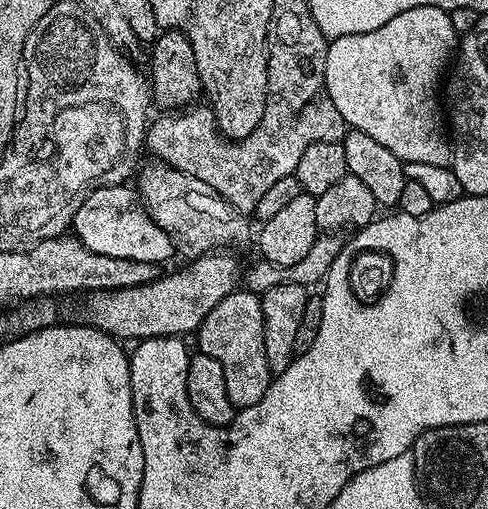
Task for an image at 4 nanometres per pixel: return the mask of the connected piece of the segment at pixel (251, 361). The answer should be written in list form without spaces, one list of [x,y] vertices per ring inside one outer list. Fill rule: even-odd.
[[[236,289],[217,301],[209,317],[201,321],[197,338],[198,350],[213,357],[221,364],[221,369],[225,369],[225,390],[229,392],[232,405],[237,409],[252,407],[265,397],[273,376],[265,357],[263,301],[256,292]]]

